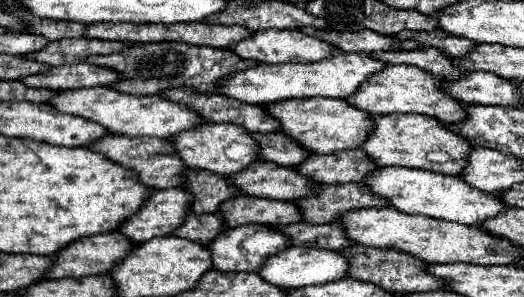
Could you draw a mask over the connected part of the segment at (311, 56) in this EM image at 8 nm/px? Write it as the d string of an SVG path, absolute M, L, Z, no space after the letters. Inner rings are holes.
M262 30L254 32L252 38L234 44L232 50L244 60L282 64L320 62L324 58L332 58L336 48L298 30Z

